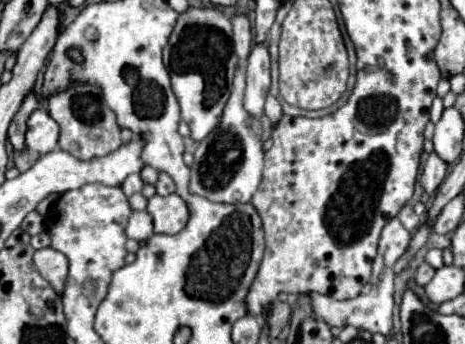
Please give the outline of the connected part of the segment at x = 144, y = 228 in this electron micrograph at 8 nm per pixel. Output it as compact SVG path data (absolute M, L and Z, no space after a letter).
M132 211L128 225L126 225L126 235L130 239L144 241L152 233L154 233L154 227L152 227L152 217L148 215L148 211Z

